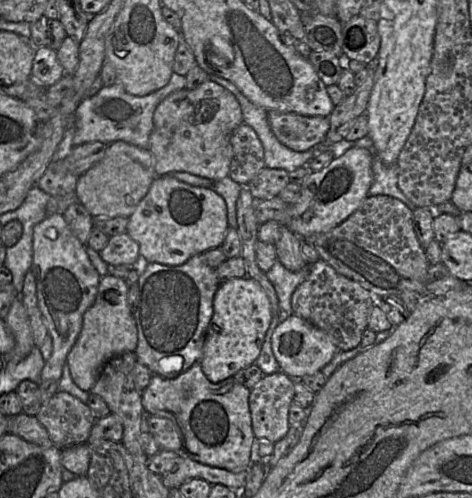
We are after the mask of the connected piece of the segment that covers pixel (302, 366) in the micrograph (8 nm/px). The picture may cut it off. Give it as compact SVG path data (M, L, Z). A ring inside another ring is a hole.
M295 314L282 317L273 332L271 344L280 370L294 380L320 371L339 351L326 332Z

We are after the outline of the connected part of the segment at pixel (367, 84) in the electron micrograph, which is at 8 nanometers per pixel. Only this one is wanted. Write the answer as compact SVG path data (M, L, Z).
M370 66L369 75L363 84L356 86L354 93L346 97L341 104L335 106L329 115L330 128L322 148L329 148L329 146L345 139L355 119L366 113L373 84L374 66Z

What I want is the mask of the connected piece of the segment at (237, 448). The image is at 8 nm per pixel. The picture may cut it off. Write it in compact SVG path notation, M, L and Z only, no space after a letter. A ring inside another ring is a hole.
M197 361L172 379L154 374L142 392L142 406L148 415L164 417L173 422L181 441L180 454L208 466L238 473L248 470L253 464L252 445L257 440L252 430L249 395L250 389L238 383L234 377L212 383L205 376L200 361Z

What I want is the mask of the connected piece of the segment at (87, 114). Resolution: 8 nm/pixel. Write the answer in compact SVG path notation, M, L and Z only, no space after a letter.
M174 73L163 88L146 96L131 95L120 83L102 87L95 95L83 99L72 117L72 126L66 130L64 147L89 142L111 143L121 140L139 148L149 150L149 139L153 131L153 116L157 106L171 93L186 88L186 77Z

